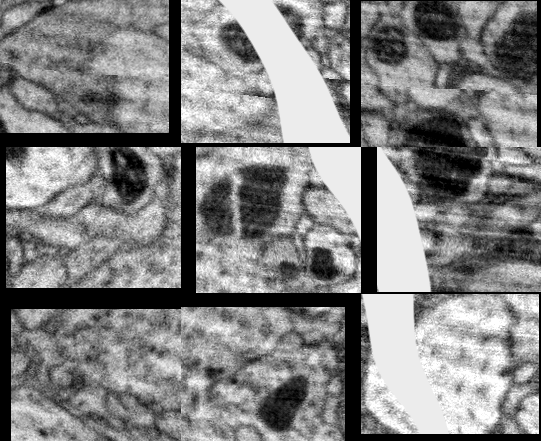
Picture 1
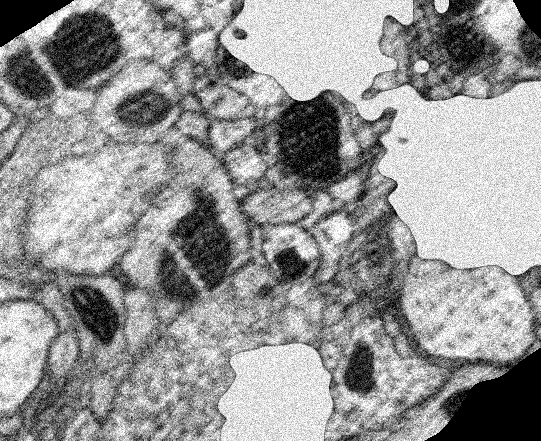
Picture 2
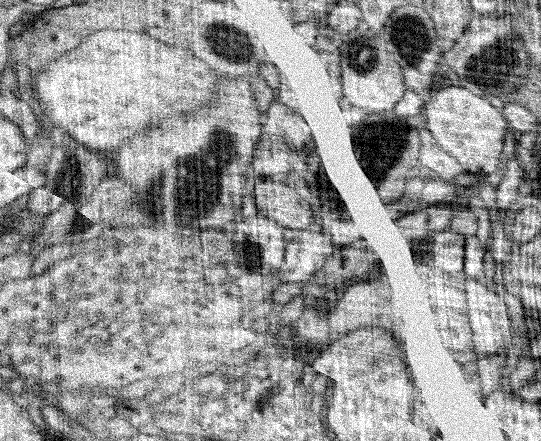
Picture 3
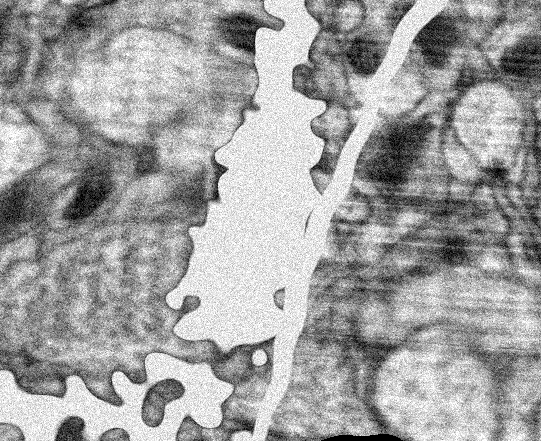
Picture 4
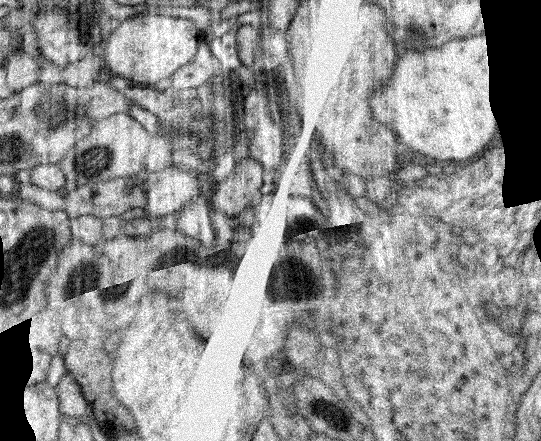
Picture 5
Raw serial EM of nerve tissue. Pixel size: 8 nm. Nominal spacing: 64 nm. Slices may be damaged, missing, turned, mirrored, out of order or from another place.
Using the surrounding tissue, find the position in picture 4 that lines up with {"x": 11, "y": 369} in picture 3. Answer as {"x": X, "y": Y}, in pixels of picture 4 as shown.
{"x": 24, "y": 354}

